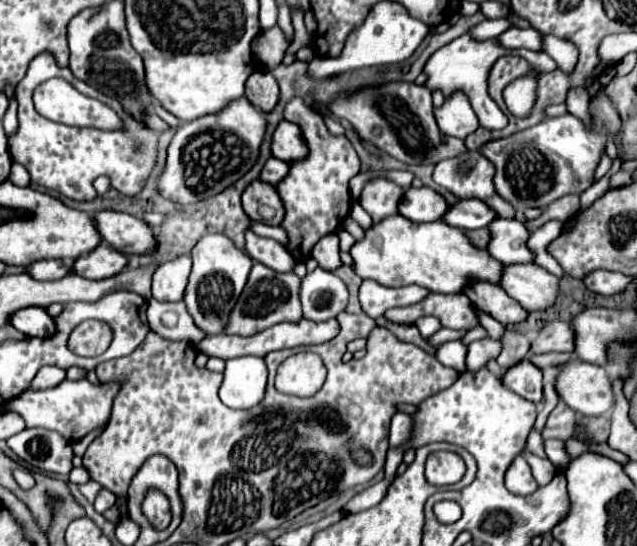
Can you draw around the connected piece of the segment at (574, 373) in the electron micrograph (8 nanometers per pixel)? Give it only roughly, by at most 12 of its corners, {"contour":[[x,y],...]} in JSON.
{"contour":[[556,365],[556,391],[580,415],[608,415],[612,381],[600,365]]}

